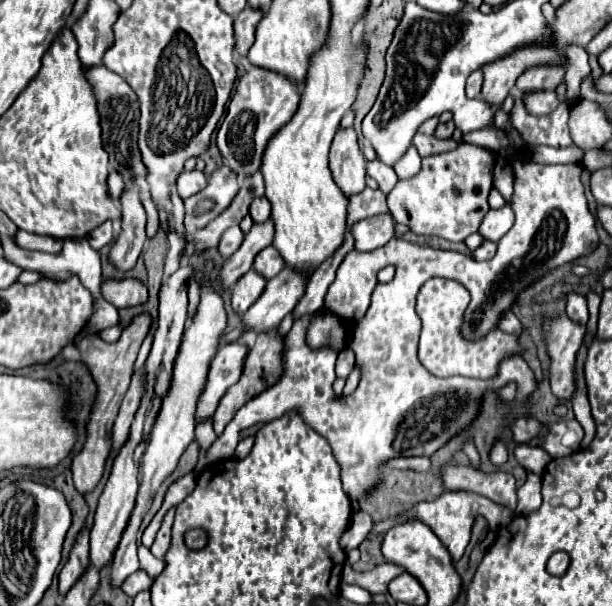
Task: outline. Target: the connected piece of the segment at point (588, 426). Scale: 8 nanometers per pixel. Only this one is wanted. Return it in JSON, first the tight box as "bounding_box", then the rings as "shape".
{"bounding_box":[571,378,595,448],"shape":[[[577,378],[577,392],[575,392],[573,400],[571,400],[571,406],[573,406],[573,412],[575,412],[577,422],[585,430],[585,438],[583,438],[581,448],[587,448],[587,444],[593,440],[595,424],[593,424],[593,418],[591,418],[591,408],[589,408],[587,396],[585,396],[585,384],[581,384],[581,378]]]}

